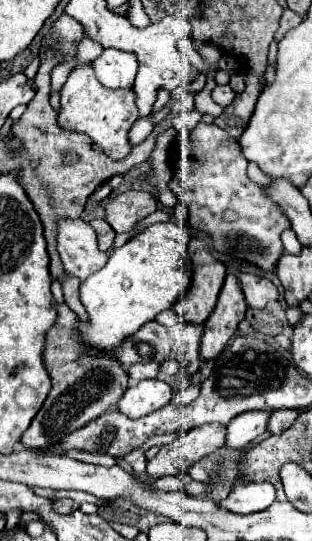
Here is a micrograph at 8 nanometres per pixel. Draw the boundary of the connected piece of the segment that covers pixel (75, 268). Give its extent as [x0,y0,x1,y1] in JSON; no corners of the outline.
[58,219,108,281]

